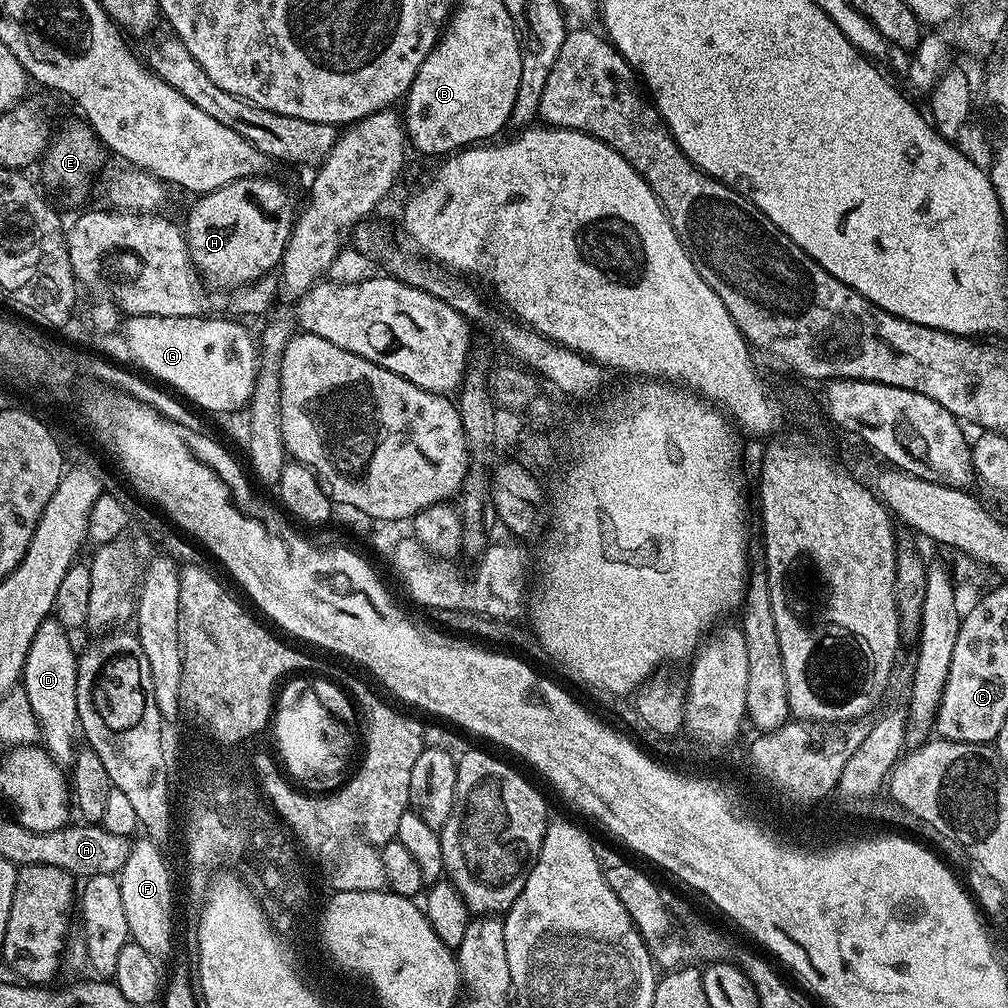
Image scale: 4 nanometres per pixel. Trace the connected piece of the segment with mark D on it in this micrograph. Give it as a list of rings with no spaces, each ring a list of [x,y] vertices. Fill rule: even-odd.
[[[45,618],[38,626],[30,642],[24,659],[22,687],[28,699],[31,719],[36,719],[40,727],[42,747],[54,763],[68,766],[78,752],[78,704],[76,702],[76,661],[77,649],[72,649],[69,629],[64,628],[54,618]]]

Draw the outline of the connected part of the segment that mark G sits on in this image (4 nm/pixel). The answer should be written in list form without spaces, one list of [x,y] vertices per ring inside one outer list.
[[[142,315],[125,319],[124,340],[134,365],[153,381],[168,387],[191,405],[219,414],[241,410],[250,401],[258,374],[259,347],[241,321],[224,316]]]

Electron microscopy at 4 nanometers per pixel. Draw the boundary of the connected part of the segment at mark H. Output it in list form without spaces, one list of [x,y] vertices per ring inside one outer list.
[[[268,177],[236,179],[195,199],[183,233],[192,264],[209,285],[240,287],[279,267],[295,223],[296,206],[287,188]]]

